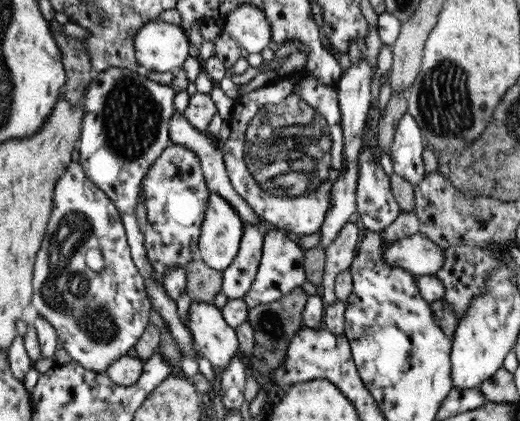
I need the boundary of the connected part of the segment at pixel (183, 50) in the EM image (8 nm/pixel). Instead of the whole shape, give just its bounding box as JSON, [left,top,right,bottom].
[135,20,190,72]

